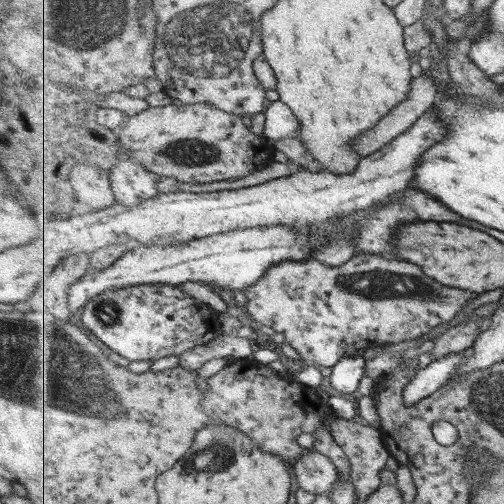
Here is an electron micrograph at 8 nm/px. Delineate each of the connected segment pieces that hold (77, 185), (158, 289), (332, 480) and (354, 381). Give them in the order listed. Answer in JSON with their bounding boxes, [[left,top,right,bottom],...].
[[68,163,116,208],[81,284,223,360],[293,449,340,496],[329,356,365,397]]

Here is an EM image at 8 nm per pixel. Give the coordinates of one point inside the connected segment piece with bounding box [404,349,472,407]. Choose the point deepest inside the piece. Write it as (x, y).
(429, 379)

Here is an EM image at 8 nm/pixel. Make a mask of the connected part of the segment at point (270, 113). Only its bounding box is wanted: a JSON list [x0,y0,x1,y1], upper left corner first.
[263,99,302,145]

